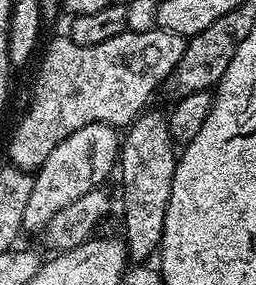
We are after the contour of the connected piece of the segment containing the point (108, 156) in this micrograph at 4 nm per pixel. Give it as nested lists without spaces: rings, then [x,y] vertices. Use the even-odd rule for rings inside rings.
[[[107,123],[85,125],[85,129],[77,129],[77,133],[69,133],[69,137],[56,145],[53,153],[49,153],[38,171],[34,172],[33,193],[29,193],[29,202],[25,205],[23,231],[42,232],[53,213],[65,209],[65,205],[73,205],[77,197],[85,197],[85,193],[100,186],[103,178],[116,170],[120,146],[120,132]]]

